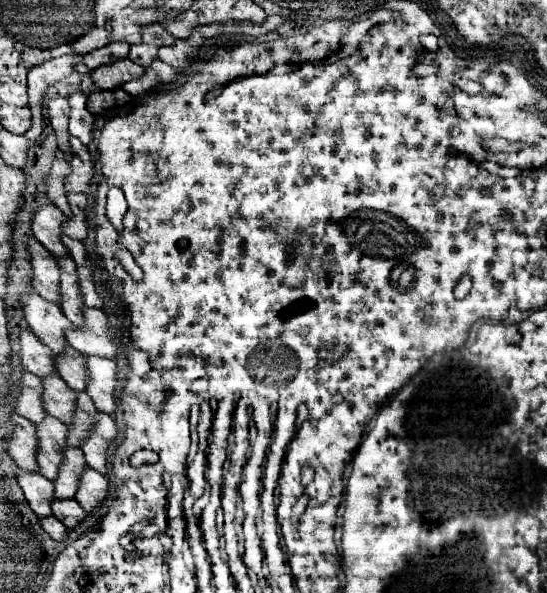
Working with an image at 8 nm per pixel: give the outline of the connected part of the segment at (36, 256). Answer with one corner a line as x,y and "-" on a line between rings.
39,240
29,242
29,252
35,272
33,290
41,298
59,304
59,264
55,262
55,256

